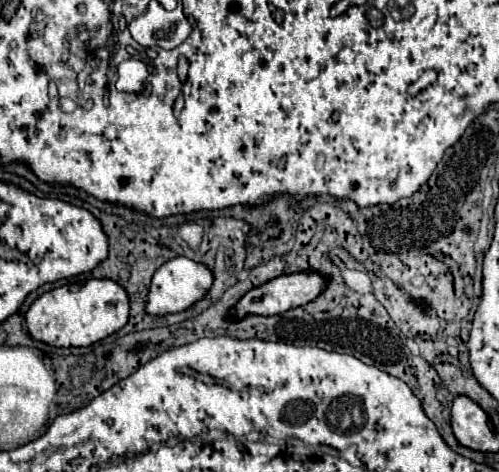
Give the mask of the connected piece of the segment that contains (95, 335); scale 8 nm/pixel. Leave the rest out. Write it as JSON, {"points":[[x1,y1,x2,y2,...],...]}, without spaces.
{"points":[[89,279,79,291,71,291,69,285,63,285,59,289,43,293,29,307,29,311,25,315,25,325,31,333,31,337,37,341,43,341,43,343,49,343,55,347,85,347,85,345,91,345,95,341,105,339,111,333,125,327,127,319,129,319,129,295,127,295,127,291,111,279]]}

